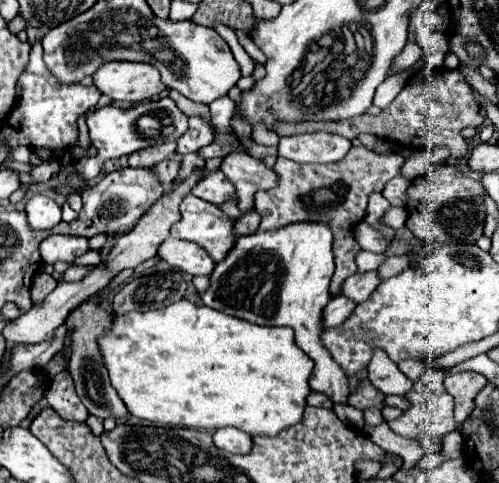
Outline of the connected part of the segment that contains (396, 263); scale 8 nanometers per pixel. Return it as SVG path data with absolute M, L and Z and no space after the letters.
M385 256L385 260L381 262L381 266L377 268L379 278L387 278L387 276L395 276L399 274L399 270L403 270L409 264L409 256Z

